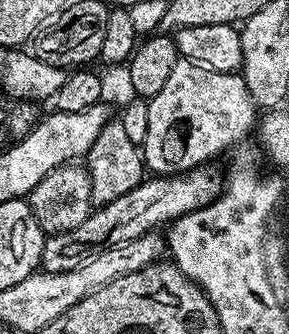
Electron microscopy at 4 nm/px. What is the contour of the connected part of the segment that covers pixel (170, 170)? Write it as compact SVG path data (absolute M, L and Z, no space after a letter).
M179 59L172 67L168 83L148 101L148 135L140 146L142 160L149 172L154 175L184 175L189 169L213 162L225 149L233 147L237 141L251 136L256 125L256 106L250 97L245 79L238 73L221 73L205 69L197 61Z

